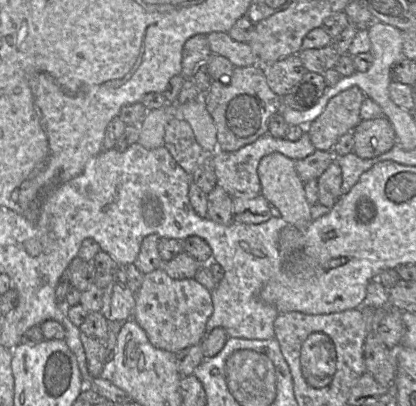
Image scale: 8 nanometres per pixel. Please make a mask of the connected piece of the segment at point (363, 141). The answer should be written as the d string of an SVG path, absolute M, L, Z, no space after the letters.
M385 116L371 120L361 119L352 133L353 152L362 159L377 157L396 144L395 130Z

